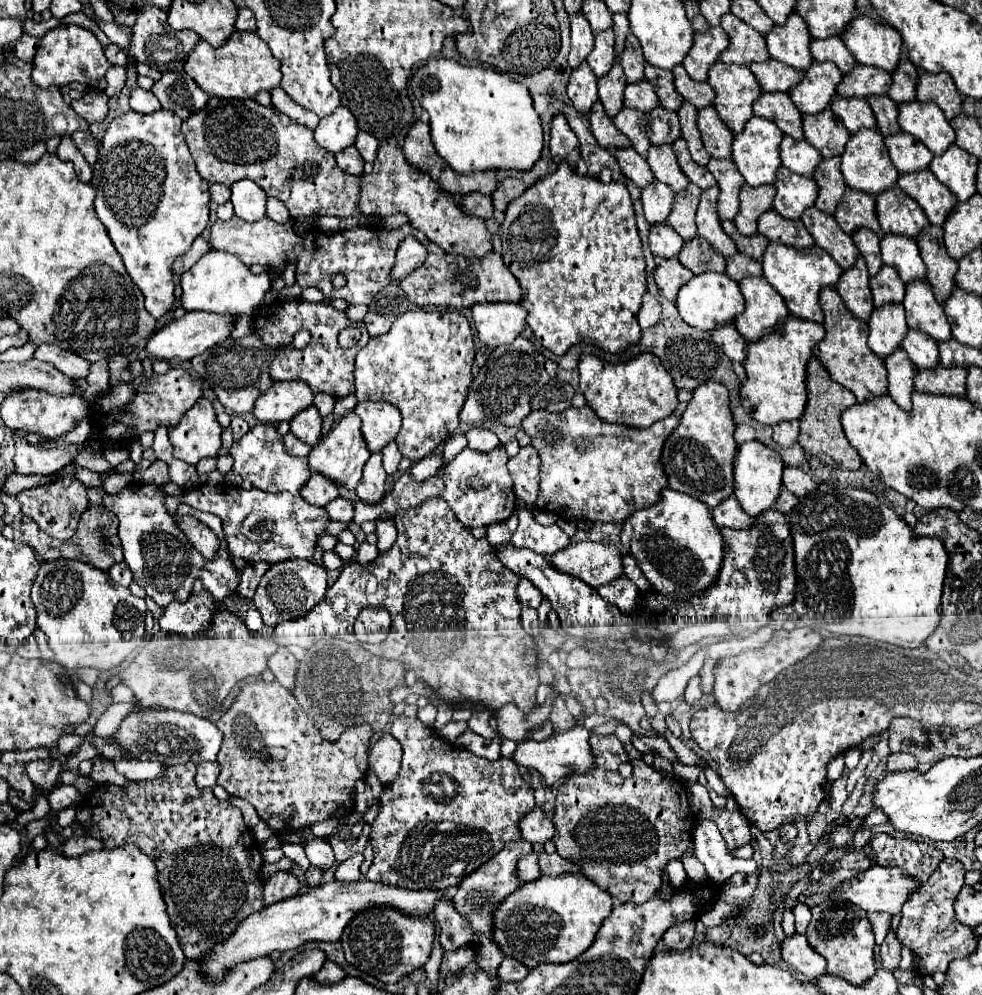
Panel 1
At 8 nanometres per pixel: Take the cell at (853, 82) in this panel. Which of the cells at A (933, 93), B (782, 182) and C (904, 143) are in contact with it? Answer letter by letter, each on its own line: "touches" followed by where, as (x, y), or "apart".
A: apart
B: apart
C: apart

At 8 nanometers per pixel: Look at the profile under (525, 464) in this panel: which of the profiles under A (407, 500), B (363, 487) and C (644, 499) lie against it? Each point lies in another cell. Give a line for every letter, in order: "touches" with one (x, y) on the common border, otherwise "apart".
A: touches (511, 478)
B: apart
C: touches (538, 471)

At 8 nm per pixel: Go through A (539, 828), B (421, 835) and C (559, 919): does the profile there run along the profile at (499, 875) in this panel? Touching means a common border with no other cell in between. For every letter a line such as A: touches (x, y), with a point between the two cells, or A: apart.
A: touches (528, 841)
B: touches (486, 862)
C: touches (499, 906)

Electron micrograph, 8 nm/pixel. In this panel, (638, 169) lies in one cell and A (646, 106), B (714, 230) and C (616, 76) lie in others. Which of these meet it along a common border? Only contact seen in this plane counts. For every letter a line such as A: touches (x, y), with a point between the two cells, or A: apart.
A: apart
B: apart
C: apart

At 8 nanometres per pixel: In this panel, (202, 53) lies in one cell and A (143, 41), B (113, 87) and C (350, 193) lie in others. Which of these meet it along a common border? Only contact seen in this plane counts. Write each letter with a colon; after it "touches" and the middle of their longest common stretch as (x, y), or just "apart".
A: touches (188, 55)
B: apart
C: touches (231, 98)

